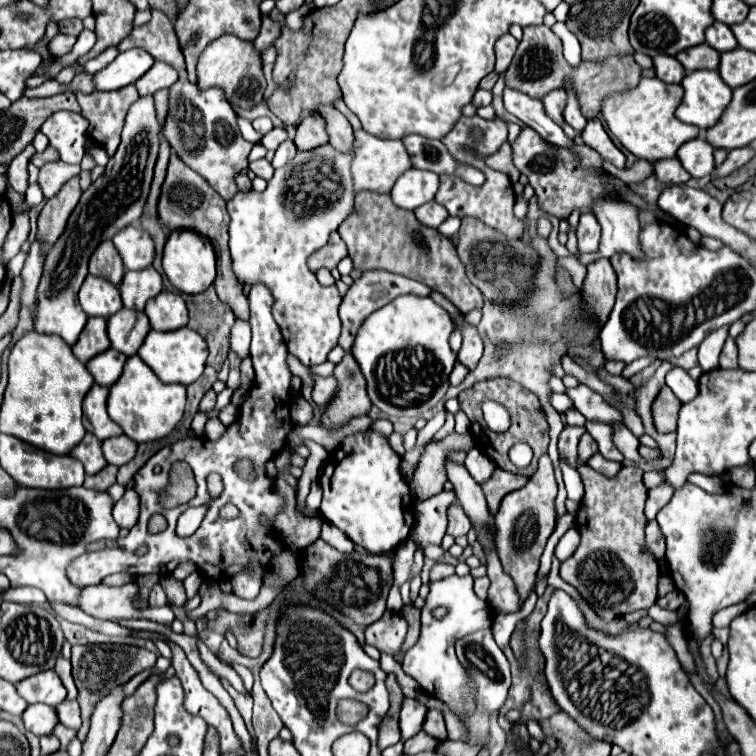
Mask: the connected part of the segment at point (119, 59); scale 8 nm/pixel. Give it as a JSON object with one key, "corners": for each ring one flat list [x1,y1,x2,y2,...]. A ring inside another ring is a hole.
{"corners":[[132,48,132,50,120,52,108,66,98,70,92,76,92,84,100,92,118,90,122,86,134,84,152,64,154,64,154,58,146,50]]}

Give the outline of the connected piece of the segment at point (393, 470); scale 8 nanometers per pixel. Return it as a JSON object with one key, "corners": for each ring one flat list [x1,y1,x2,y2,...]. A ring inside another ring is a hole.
{"corners":[[370,428,348,436,326,460,320,484,324,488,320,514,356,546,370,554,390,554,408,538,414,526,412,496,400,474,400,456,390,448,386,436]]}

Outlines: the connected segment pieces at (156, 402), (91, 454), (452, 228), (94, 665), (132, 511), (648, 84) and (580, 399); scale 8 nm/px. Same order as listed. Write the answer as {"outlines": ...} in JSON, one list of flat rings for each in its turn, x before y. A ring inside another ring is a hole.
{"outlines":[[[130,356,120,378,110,386,106,410,118,422,126,436,136,442,150,442,168,436,180,422,186,404,186,388,182,384,164,384,138,356]],[[86,434,82,442,70,452,72,458,80,460,84,464,86,474,98,474,106,466,106,458,102,456,102,442,94,434]],[[450,216,450,218,446,218,444,222,442,222,442,226,438,228,438,232,442,234,442,236,452,236,452,234,456,234,458,232,458,228,460,228,460,218,454,218,454,216]],[[94,644,94,646,72,646,72,676,78,688,78,704,82,710,82,726,78,730,78,738,86,738,86,730,90,728,90,712,94,710,94,704,110,692,110,688,116,688,118,684,126,684,132,676,138,672,152,668,156,662,156,654,138,648,138,646,126,646,126,644]],[[132,486,126,488,126,494,114,504,114,520,120,528,132,528,138,520,138,494]],[[642,78,634,90,628,92,612,92,602,100,600,114,608,124,608,130,616,136,616,140,632,152,636,158,644,158,648,162,658,162,664,158,674,158,676,150,698,136,698,128,676,120,674,110,682,102,682,86,666,84,654,78]],[[580,384,578,388,570,388,568,396,574,400,576,410,580,410,586,416,586,420,606,422,606,424,622,422,622,414,616,408,612,408,604,398,600,398,600,394,596,394,584,384]]]}

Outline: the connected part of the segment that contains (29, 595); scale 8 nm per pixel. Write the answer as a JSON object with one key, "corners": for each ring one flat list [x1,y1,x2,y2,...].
{"corners":[[10,588,10,590,6,592,4,600,22,602,22,604,30,604,30,602,44,604,44,602,46,602,46,596,44,596,38,588]]}

